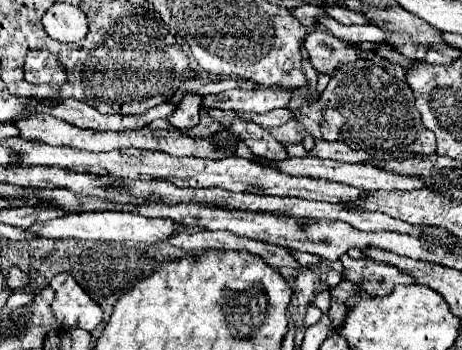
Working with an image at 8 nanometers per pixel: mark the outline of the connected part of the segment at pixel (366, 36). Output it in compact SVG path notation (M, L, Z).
M319 16L317 20L323 28L327 28L333 36L339 36L341 40L351 40L351 42L379 42L379 40L383 40L383 32L379 32L379 28L371 28L369 24L343 26L343 24L335 22L331 16Z

